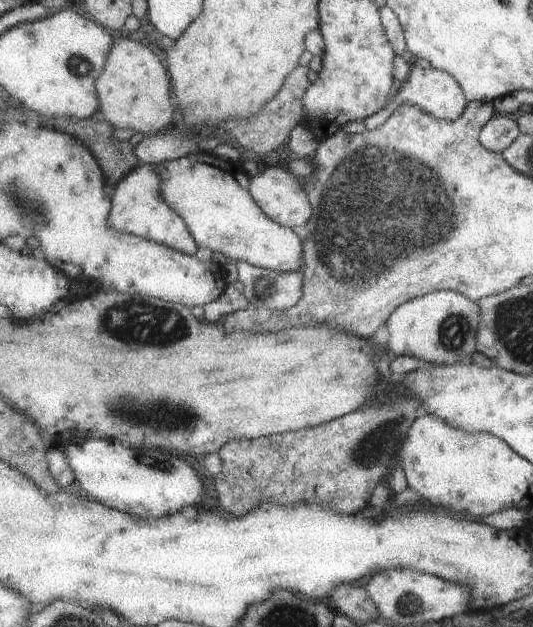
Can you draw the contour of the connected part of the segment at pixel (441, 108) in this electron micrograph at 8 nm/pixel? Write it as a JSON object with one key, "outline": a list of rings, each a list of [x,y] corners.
{"outline":[[[411,67],[409,78],[400,87],[402,101],[416,104],[441,120],[457,120],[470,102],[455,77],[434,67]]]}

